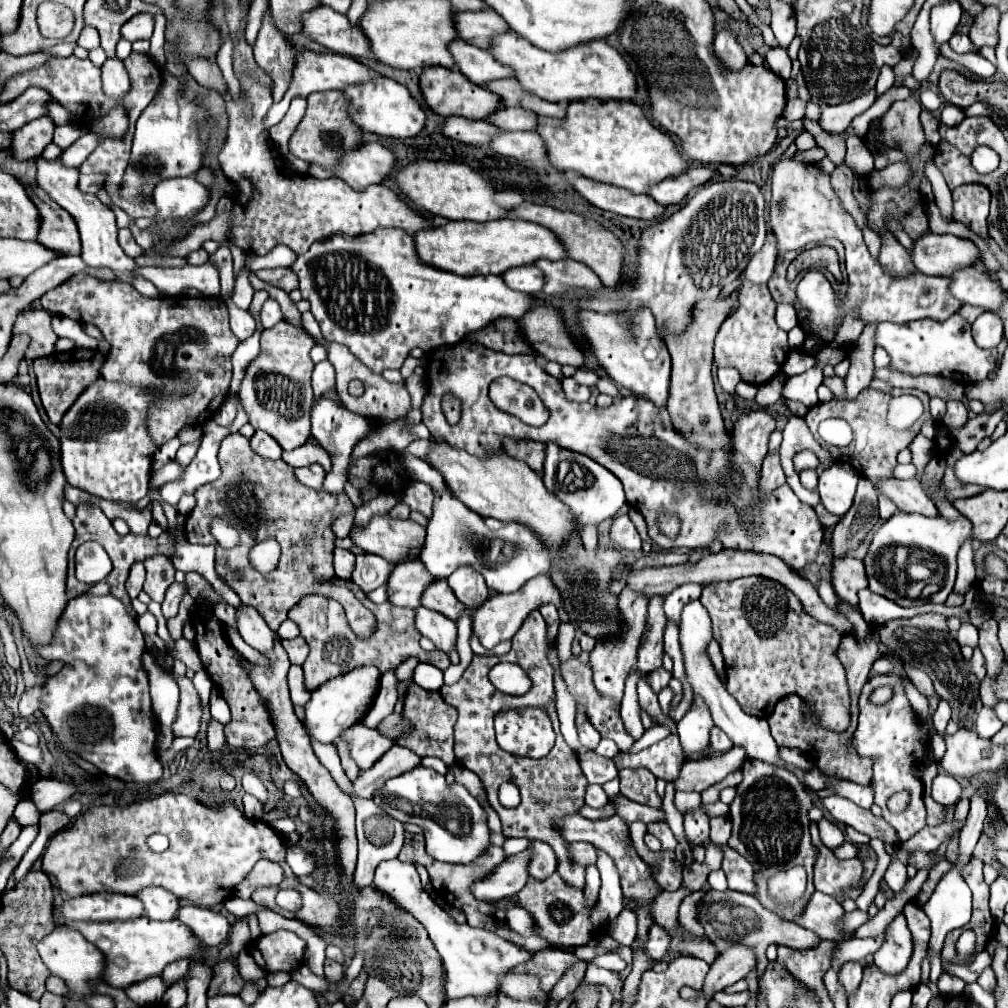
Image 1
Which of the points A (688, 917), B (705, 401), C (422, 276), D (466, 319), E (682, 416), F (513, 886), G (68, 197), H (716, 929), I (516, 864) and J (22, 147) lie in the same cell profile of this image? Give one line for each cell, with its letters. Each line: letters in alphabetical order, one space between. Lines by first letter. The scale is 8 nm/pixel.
A
B E
C D
F I
G
H
J

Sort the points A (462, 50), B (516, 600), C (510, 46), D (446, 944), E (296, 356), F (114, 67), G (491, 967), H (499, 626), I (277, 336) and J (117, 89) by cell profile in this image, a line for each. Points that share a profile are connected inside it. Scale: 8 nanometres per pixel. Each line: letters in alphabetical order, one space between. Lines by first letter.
A
B H
C
D G
E I
F J

